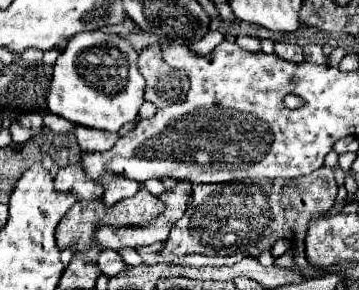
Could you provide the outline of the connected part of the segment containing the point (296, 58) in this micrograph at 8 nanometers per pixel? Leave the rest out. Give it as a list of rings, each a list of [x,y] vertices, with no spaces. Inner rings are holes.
[[[276,43],[276,51],[274,51],[280,59],[284,61],[292,61],[292,63],[302,63],[304,55],[302,55],[302,47],[300,45],[292,45],[292,43]]]

